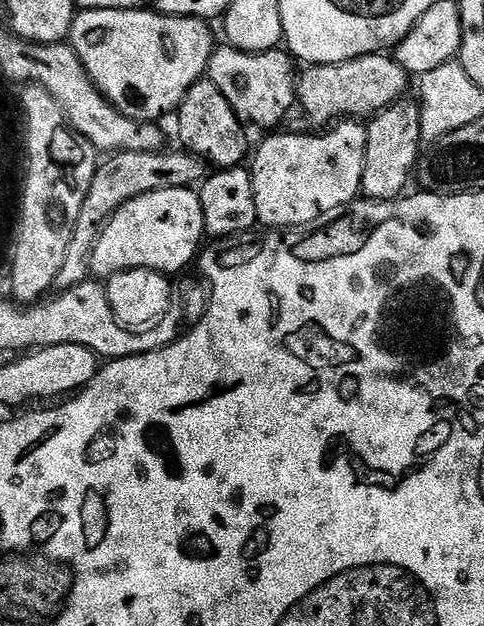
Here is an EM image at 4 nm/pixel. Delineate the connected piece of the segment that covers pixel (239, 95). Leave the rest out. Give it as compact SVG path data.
M230 45L216 46L207 66L206 78L211 79L213 85L217 85L217 89L221 89L221 93L225 93L225 101L229 101L229 105L233 105L233 109L239 114L240 119L248 124L256 123L259 127L271 127L267 129L278 128L275 126L290 111L292 114L293 108L297 103L297 63L283 49L274 51L242 51Z

